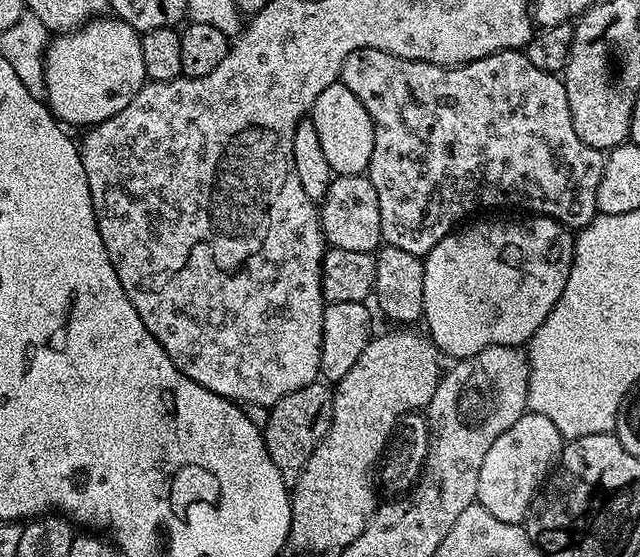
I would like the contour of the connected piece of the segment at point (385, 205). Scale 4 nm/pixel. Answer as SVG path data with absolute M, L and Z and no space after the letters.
M362 48L346 56L338 81L346 88L350 88L350 92L354 92L358 100L362 100L362 108L366 108L372 121L374 152L370 156L366 176L370 184L374 184L374 192L378 192L378 212L382 212L382 239L387 245L402 248L402 252L427 256L434 248L434 244L438 244L446 235L457 229L458 224L472 216L467 214L472 214L483 206L517 206L520 209L517 211L527 212L532 216L552 218L576 232L583 230L596 219L598 184L602 182L605 151L590 148L590 144L578 140L578 132L574 132L574 120L570 116L570 104L566 100L563 81L555 74L542 72L542 68L534 68L534 64L530 64L523 49L499 50L490 56L482 56L478 60L467 62L465 66L447 67L418 60L406 60L374 48Z

